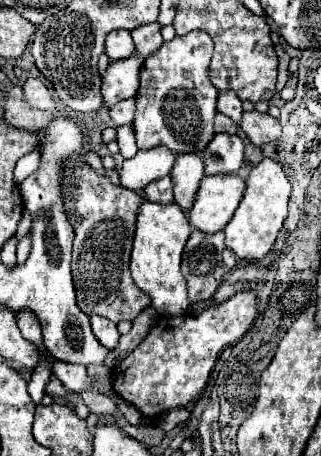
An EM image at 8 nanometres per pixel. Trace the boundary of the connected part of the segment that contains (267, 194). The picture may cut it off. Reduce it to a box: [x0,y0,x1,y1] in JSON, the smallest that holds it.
[226,158,292,260]

